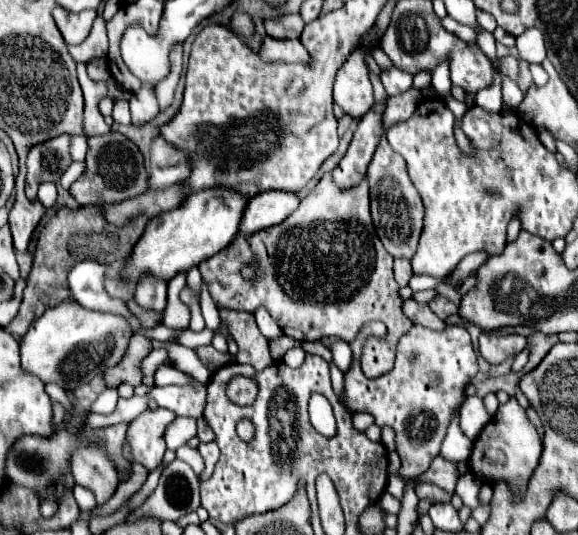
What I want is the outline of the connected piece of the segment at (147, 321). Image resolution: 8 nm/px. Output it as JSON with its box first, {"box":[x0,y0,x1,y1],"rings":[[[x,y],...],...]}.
{"box":[128,299,162,327],"rings":[[[132,299],[128,301],[128,307],[130,307],[130,311],[140,319],[140,323],[142,323],[144,327],[154,327],[154,325],[158,325],[158,323],[162,321],[162,315],[154,315],[154,313],[150,313],[150,311],[142,311],[142,309],[138,309],[136,303],[134,303]]]}

